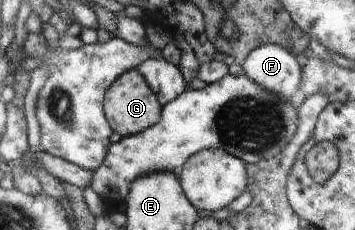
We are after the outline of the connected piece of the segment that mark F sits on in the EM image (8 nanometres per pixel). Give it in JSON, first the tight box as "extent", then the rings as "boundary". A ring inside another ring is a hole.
{"extent":[243,45,302,102],"boundary":[[[261,45],[243,62],[243,74],[261,88],[291,102],[300,87],[302,70],[296,54],[277,45]]]}

